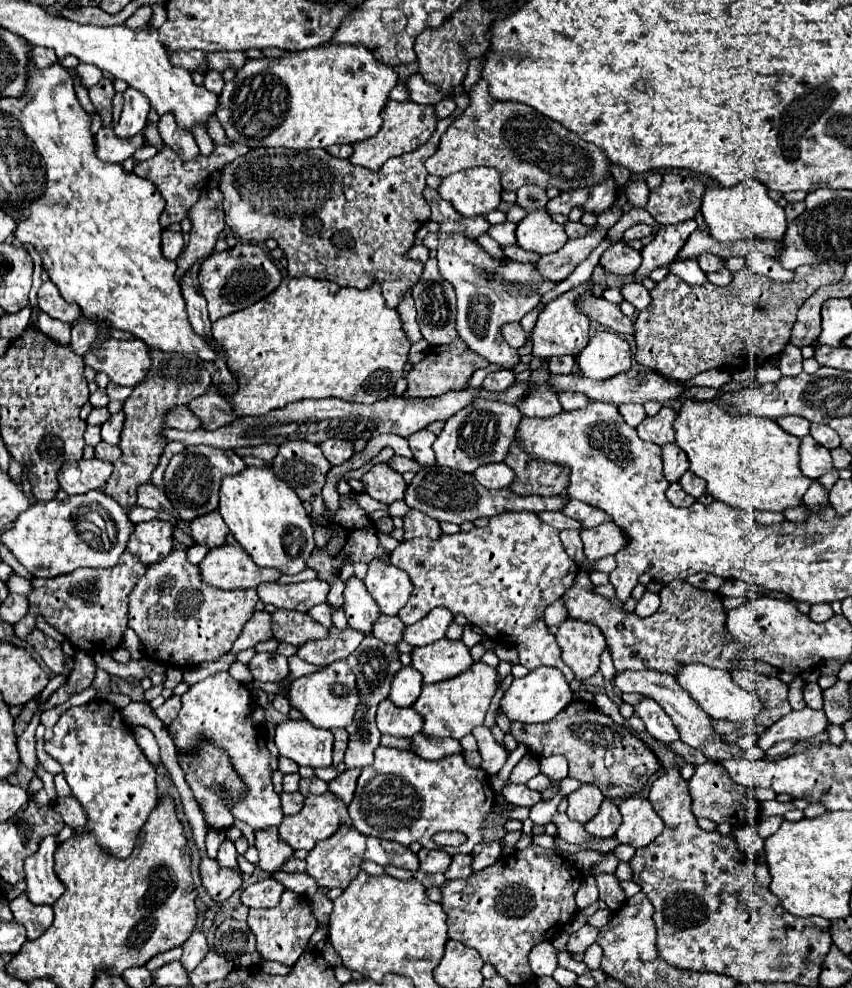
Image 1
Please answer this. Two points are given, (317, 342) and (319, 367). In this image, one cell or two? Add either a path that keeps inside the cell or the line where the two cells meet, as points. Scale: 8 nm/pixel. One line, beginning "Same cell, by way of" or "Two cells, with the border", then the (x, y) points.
Same cell, by way of (319, 355)

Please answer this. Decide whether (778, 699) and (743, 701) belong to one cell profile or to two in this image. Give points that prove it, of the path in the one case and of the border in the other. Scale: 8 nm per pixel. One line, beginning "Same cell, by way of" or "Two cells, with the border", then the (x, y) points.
Two cells, with the border (731, 673), (734, 682), (738, 686), (741, 686), (748, 692), (752, 692), (763, 704), (763, 710), (751, 721), (751, 724)

